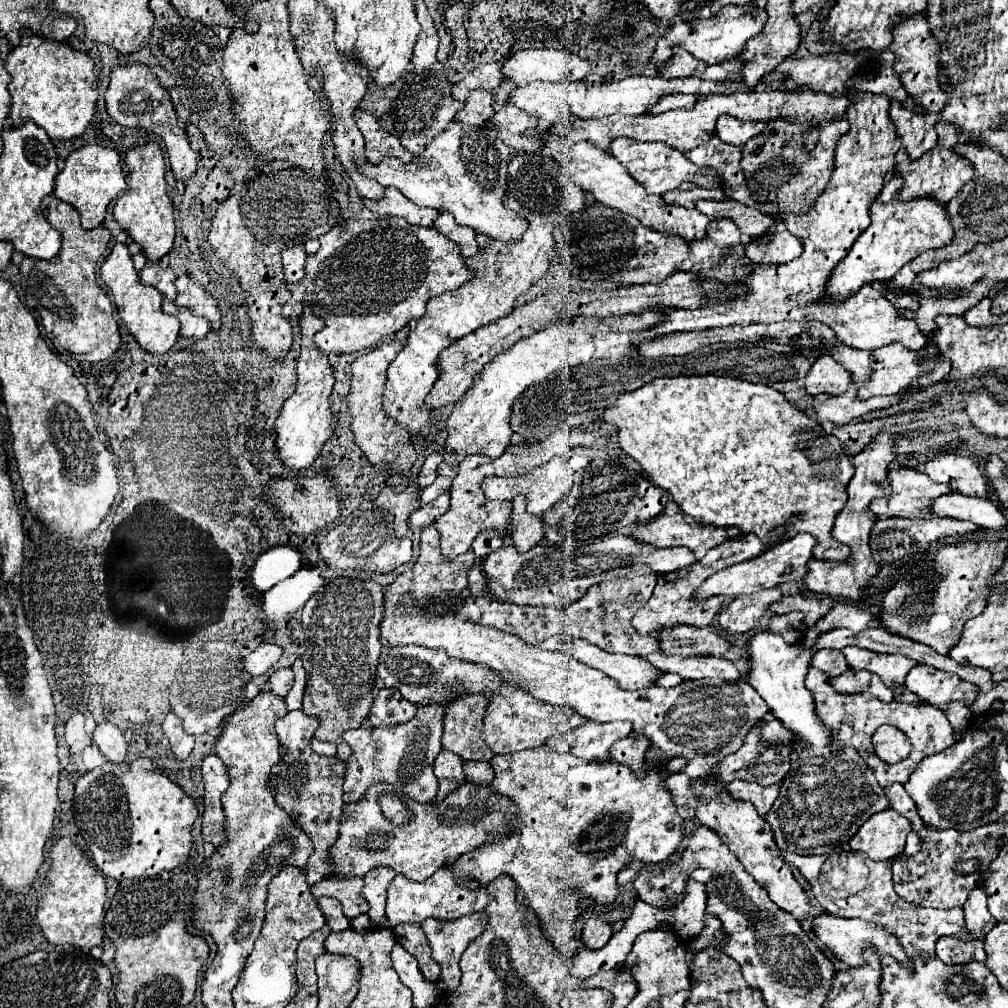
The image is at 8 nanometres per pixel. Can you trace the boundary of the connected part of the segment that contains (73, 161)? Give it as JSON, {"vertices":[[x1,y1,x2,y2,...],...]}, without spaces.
{"vertices":[[85,145,81,149,73,151,65,159,65,167,55,179,53,195,57,199,73,205,79,211,83,229,95,229,103,223,109,203,113,199,117,199,125,187,127,187,127,173,121,165,119,155,113,149,107,149,107,147]]}

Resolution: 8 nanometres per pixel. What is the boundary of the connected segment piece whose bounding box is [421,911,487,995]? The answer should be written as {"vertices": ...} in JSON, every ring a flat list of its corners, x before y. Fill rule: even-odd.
{"vertices":[[473,913,473,915,465,915,461,919,455,919,455,921,437,921,437,919,425,919,421,923,427,939,429,939,429,947,431,947,431,957,439,963,441,967,441,975,437,979,437,989,443,993,443,995,449,995,457,989,459,985,459,979,461,979,461,971,459,971,459,959,461,959,461,953,467,949,467,945,471,941,475,941,483,931,485,931,485,925,487,925,487,917,485,913]]}

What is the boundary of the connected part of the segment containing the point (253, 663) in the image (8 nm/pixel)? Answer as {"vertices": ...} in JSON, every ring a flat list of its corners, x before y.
{"vertices":[[261,643,253,653,249,653,243,659,243,667,251,675,263,675,267,669,271,669,281,657,281,647,273,643]]}

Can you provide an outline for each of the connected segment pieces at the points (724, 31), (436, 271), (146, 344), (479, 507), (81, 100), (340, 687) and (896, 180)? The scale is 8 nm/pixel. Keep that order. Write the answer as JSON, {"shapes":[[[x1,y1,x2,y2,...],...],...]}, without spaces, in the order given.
{"shapes":[[[725,5,717,15,709,17,709,19,697,17,697,19,673,21,673,25,669,27,669,33,657,39,655,51,653,51,651,59,647,61,647,67,661,67,665,63,669,63,675,47,689,51,693,57,697,57,699,61,705,61,705,63,721,63,721,61,733,59,743,49,743,45,749,37,761,33,765,21,767,21,765,9,747,9,747,7,737,7,737,5]],[[379,217,373,221,347,219,343,225,335,225,329,233,319,237,321,249,307,257,305,277,299,283,287,285,295,297,285,305,285,315,293,317,303,311,303,303,313,307,313,313,325,319,325,327,315,335,315,345,323,353,353,353,369,349,387,335,403,329,411,319,425,317,425,305,431,297,451,291,473,279,473,269,465,265,465,257,445,239,437,229,405,223,401,217]],[[117,243,107,257,107,261,101,265,101,279,111,289,113,303,117,305,119,317,127,325,129,333,139,341,139,345,149,353,165,353,169,351,179,335,179,319,175,315,169,315,161,309,161,293,153,289,153,285,145,285,139,281,139,273,135,271,133,257,129,253,129,247,125,243]],[[469,455,465,457,457,467,457,477,451,485,451,507,445,515,437,517,435,527,441,533,441,553,445,559,455,559,461,553,467,553,471,549,473,539,485,531,493,529,501,533,501,537,509,535,511,527,511,503,509,501,491,501,481,491,481,481,487,477,487,463,493,463,489,457,481,455]],[[25,37,19,47,15,47,9,57,5,59,5,69,11,75,9,91,13,97,11,103,11,121,13,127,19,127,23,119,33,119,35,125,43,127,51,139,73,139,85,133,85,129,91,125,91,119,95,115,95,101,97,101,97,77,93,73,91,57,83,51,75,51,67,43,59,43,45,37]],[[337,577,311,597,311,601,303,607,303,631,305,631,305,645,307,651,301,657,301,663,307,671,307,687,303,697,303,711,307,715,315,715,319,719,319,729,315,737,319,741,329,741,337,745,337,755,347,761,353,753,345,741,341,741,341,733,347,729,357,729,367,719,369,707,373,703,373,683,375,683,375,669,381,655,381,639,377,625,383,617,383,587,371,579,359,577]],[[893,173,893,177,883,185,879,197,871,203,871,225,859,235,849,255,833,269,829,279,829,297,833,297,835,301,853,295,863,283,889,281,901,271,903,265,907,265,923,251,945,247,951,243,951,221,945,205,941,205,933,197,903,201,901,185,901,175]]]}

